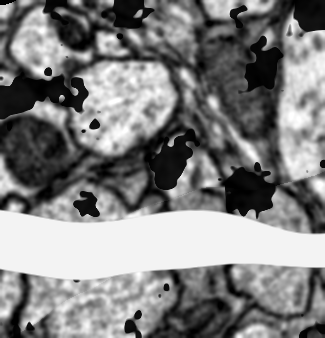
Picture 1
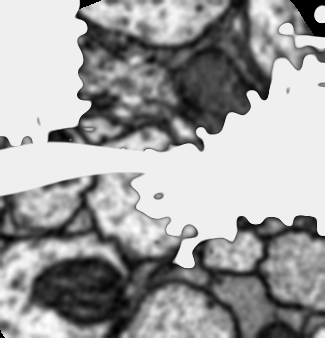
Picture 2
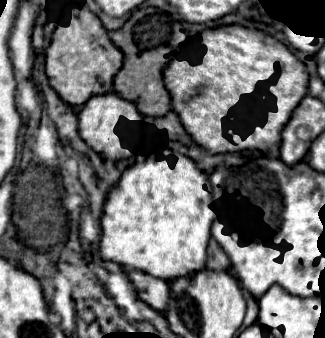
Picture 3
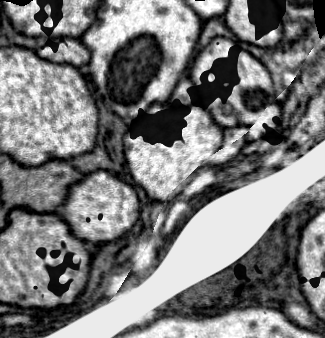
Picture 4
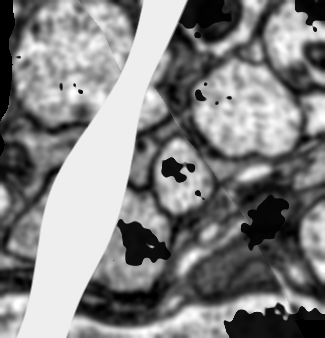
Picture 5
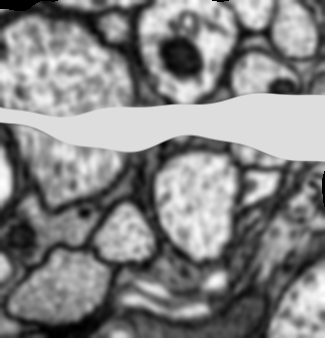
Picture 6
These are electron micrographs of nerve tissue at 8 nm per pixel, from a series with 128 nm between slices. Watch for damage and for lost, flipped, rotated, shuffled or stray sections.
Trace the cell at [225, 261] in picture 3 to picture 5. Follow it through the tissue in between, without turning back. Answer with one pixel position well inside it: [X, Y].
[257, 51]

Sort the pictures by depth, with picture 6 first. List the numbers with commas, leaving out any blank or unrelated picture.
6, 5, 4, 2, 1, 3

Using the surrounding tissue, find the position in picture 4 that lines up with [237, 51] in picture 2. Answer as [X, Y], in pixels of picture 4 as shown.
[274, 300]

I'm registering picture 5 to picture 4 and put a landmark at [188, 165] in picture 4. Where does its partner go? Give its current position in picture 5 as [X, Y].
[275, 139]

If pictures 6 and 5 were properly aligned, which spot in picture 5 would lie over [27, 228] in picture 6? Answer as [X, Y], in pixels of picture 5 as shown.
[17, 143]

